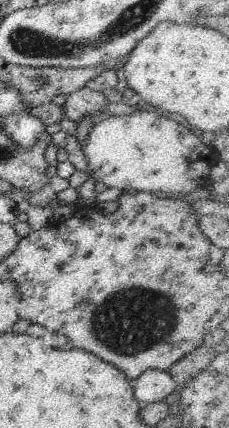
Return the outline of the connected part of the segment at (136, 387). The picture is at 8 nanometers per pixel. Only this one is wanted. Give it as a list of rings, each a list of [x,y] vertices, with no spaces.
[[[150,369],[144,371],[133,381],[133,397],[141,406],[166,400],[175,391],[176,383],[167,371]]]

